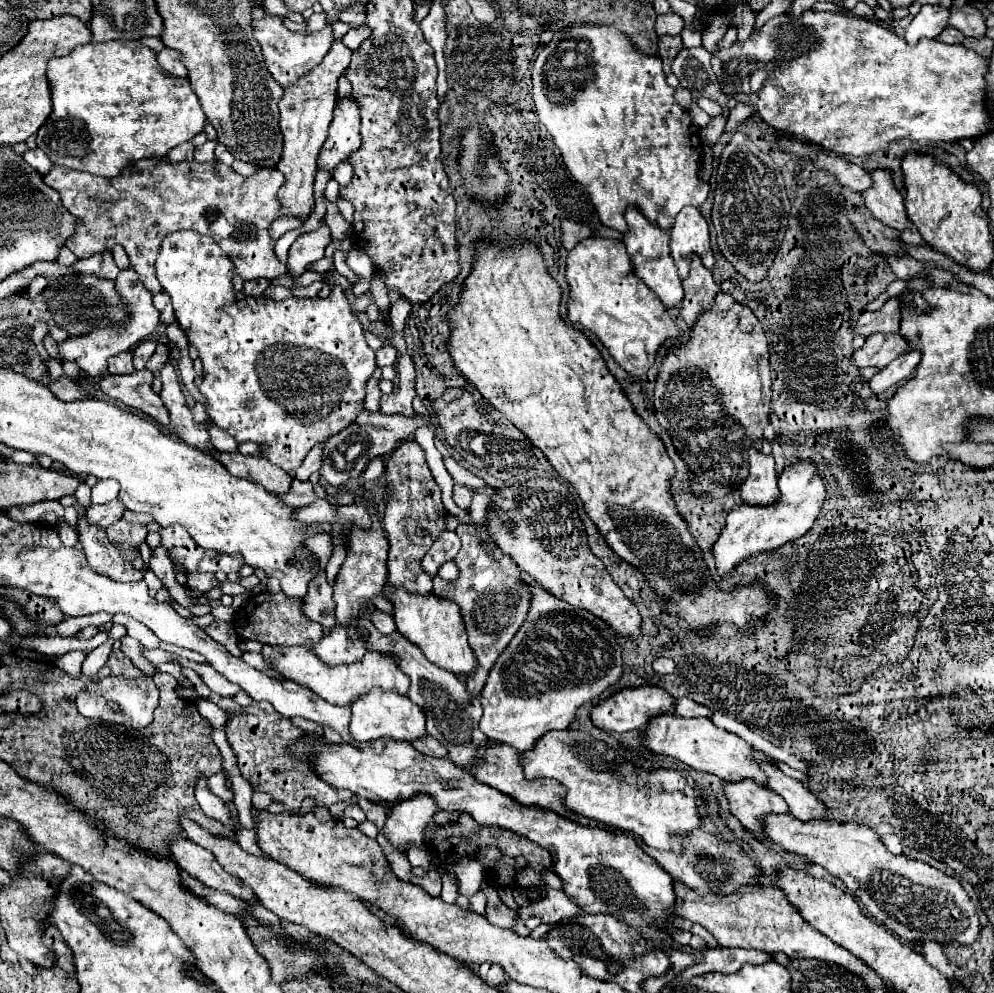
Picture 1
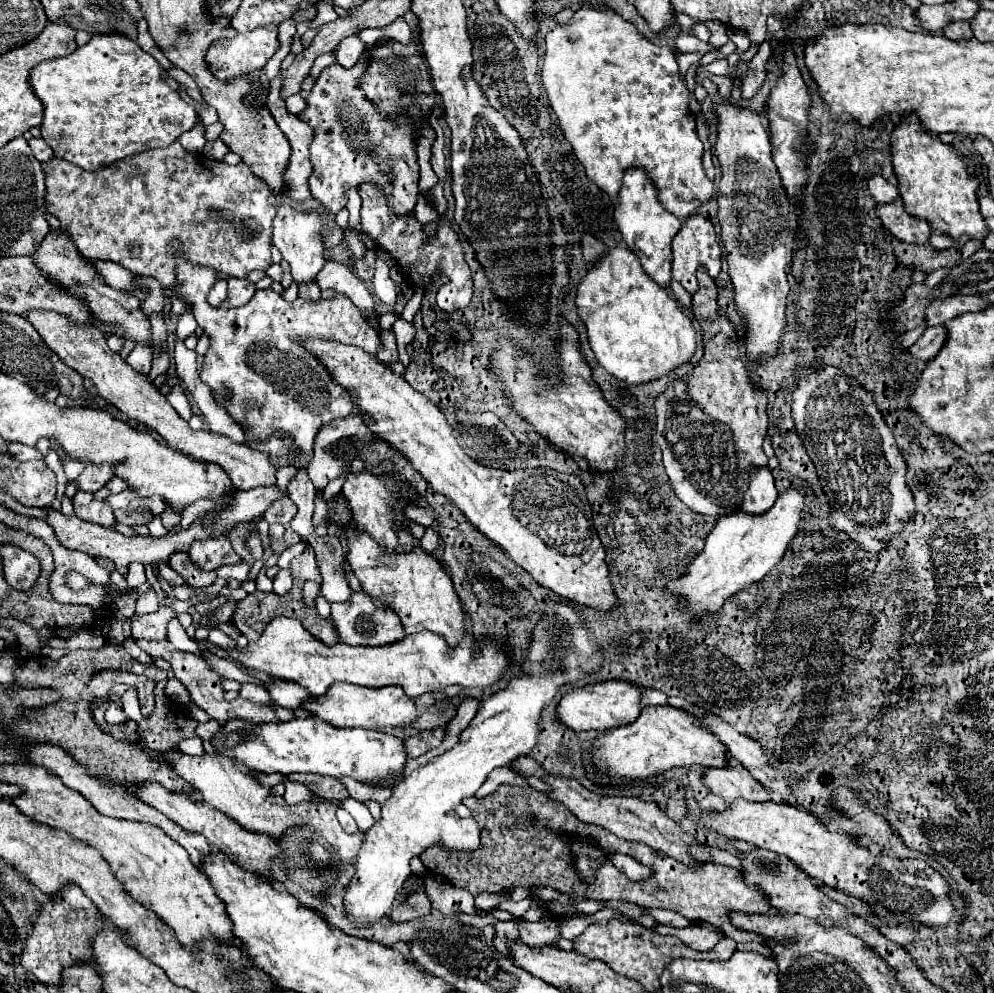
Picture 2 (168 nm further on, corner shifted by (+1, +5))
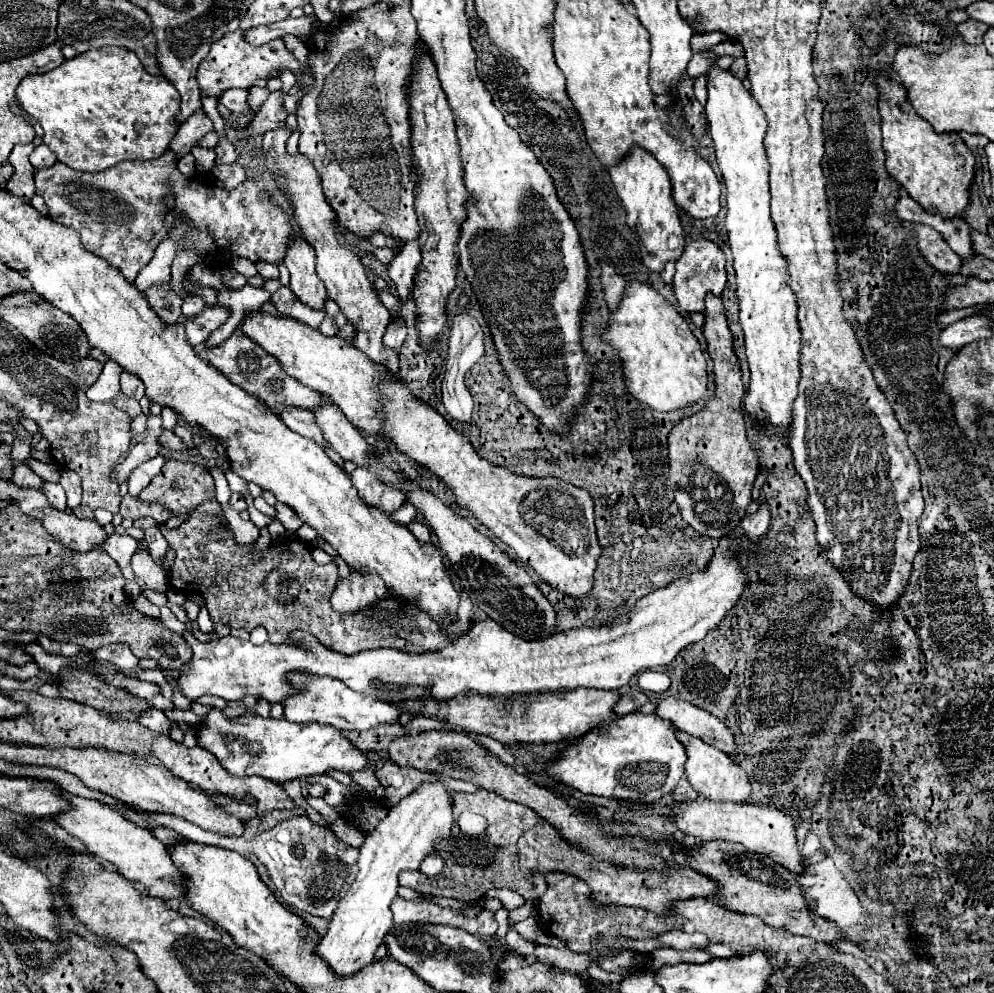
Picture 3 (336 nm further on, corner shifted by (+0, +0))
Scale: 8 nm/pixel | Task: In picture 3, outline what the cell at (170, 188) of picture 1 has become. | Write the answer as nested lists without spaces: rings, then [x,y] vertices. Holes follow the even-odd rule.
[[[169,148],[163,152],[161,158],[147,160],[143,164],[117,164],[115,168],[109,168],[107,172],[75,172],[73,168],[67,168],[61,162],[55,162],[51,168],[43,168],[35,172],[35,186],[37,194],[45,198],[45,204],[49,208],[51,220],[73,228],[81,234],[81,244],[95,256],[107,260],[113,268],[117,268],[125,280],[133,282],[141,268],[145,268],[157,246],[167,240],[177,220],[185,220],[187,230],[177,242],[177,250],[193,250],[199,256],[207,258],[223,258],[223,256],[241,256],[251,262],[267,262],[279,266],[283,262],[285,250],[287,250],[287,238],[291,234],[291,216],[273,200],[269,190],[261,186],[259,178],[245,178],[237,188],[227,190],[219,188],[215,184],[209,186],[209,182],[203,176],[185,176],[179,172],[175,158],[177,154]],[[169,194],[173,196],[173,204],[167,206]]]

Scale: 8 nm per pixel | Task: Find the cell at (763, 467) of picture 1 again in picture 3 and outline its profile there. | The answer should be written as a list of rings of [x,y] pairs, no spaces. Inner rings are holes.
[[[761,504],[761,508],[753,516],[745,516],[741,520],[741,528],[751,540],[755,540],[755,538],[759,538],[761,534],[765,534],[769,530],[769,522],[771,522],[769,506]]]

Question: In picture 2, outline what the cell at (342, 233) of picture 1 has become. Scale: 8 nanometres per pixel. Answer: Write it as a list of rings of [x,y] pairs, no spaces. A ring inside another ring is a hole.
[[[328,261],[324,265],[324,269],[320,271],[316,283],[320,289],[334,289],[334,291],[344,293],[358,309],[374,307],[374,299],[372,299],[368,287],[364,285],[364,281],[360,281],[348,267],[340,265],[340,263]]]

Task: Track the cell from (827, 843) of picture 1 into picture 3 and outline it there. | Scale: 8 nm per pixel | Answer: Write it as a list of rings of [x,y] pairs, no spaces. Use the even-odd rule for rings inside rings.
[[[697,800],[697,802],[681,804],[679,808],[675,808],[673,816],[675,816],[677,828],[697,840],[719,840],[721,838],[727,842],[741,842],[751,852],[765,854],[795,874],[801,874],[807,868],[805,858],[799,856],[797,838],[795,838],[795,822],[789,814],[785,814],[779,808],[753,806],[745,802]]]

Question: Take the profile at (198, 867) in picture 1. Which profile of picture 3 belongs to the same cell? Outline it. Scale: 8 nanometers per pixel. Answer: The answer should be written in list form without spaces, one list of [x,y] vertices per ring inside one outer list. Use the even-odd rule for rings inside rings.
[[[157,826],[157,828],[153,828],[153,834],[155,834],[159,840],[163,840],[163,844],[167,844],[167,846],[177,846],[177,844],[183,842],[183,836],[181,836],[179,832],[171,830],[171,828],[161,828],[161,826]]]

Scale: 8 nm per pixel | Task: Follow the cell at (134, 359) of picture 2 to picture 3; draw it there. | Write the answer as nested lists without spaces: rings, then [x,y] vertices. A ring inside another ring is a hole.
[[[123,372],[121,374],[121,390],[127,396],[139,400],[143,396],[143,380],[139,380],[139,376],[135,376],[131,372]]]

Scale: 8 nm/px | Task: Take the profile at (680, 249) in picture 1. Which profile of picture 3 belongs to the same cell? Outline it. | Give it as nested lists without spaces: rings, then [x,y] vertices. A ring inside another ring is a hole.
[[[693,240],[685,246],[681,258],[675,262],[677,272],[673,276],[673,290],[675,290],[675,298],[681,306],[683,312],[703,312],[705,304],[703,298],[707,292],[713,294],[721,294],[721,290],[725,288],[727,276],[725,276],[725,252],[711,240]]]

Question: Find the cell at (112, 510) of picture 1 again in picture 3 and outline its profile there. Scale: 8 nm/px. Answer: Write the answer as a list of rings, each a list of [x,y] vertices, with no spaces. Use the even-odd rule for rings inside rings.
[[[167,460],[163,470],[151,480],[151,484],[139,494],[139,500],[145,504],[161,504],[165,506],[173,516],[189,516],[199,504],[215,498],[215,480],[209,472],[209,468],[201,464],[191,462],[177,462]]]

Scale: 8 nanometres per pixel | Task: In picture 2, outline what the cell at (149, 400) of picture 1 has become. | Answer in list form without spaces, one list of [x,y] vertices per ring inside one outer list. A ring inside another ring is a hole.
[[[30,311],[30,315],[26,315],[26,319],[40,333],[42,341],[66,365],[76,369],[84,379],[94,381],[96,391],[102,399],[112,403],[116,409],[120,409],[122,413],[126,413],[130,419],[138,421],[140,425],[154,429],[172,449],[176,449],[184,455],[190,455],[192,459],[220,465],[238,489],[276,485],[276,467],[270,465],[270,457],[266,457],[266,453],[254,451],[254,449],[240,445],[224,435],[190,429],[188,421],[180,419],[180,415],[166,401],[166,397],[152,383],[148,383],[146,377],[138,375],[138,371],[134,371],[118,353],[112,353],[108,349],[106,335],[102,335],[102,331],[98,331],[98,327],[90,327],[90,321],[74,323],[72,319],[66,319],[66,315],[56,313],[56,311]]]

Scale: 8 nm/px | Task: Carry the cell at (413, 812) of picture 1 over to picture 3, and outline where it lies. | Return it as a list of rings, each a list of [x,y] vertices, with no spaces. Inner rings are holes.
[[[441,780],[423,782],[411,794],[399,800],[399,804],[387,810],[387,816],[377,828],[365,836],[359,848],[359,872],[345,898],[339,902],[327,934],[317,946],[317,954],[329,962],[329,966],[341,976],[359,972],[371,964],[375,950],[393,926],[391,902],[397,898],[399,872],[419,870],[427,854],[437,850],[439,840],[451,836],[453,828],[453,794]]]

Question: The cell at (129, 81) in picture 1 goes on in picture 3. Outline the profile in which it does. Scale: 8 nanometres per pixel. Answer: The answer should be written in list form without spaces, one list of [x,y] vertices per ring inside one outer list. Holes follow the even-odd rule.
[[[103,46],[103,48],[97,48],[97,50],[89,50],[89,52],[83,52],[83,54],[77,54],[75,58],[71,60],[65,60],[59,68],[53,68],[49,72],[43,72],[43,74],[29,74],[21,80],[19,88],[17,88],[17,100],[21,104],[21,108],[31,114],[43,128],[45,136],[43,136],[43,144],[47,144],[59,162],[67,164],[69,168],[73,170],[81,170],[81,172],[101,172],[101,170],[107,170],[119,162],[125,162],[125,160],[139,160],[139,162],[145,162],[145,160],[153,160],[153,158],[159,158],[171,144],[171,140],[175,138],[177,130],[179,130],[179,120],[175,118],[179,114],[179,92],[175,92],[175,86],[161,74],[149,74],[143,64],[137,60],[135,52],[127,50],[127,48],[119,48],[119,46]]]

